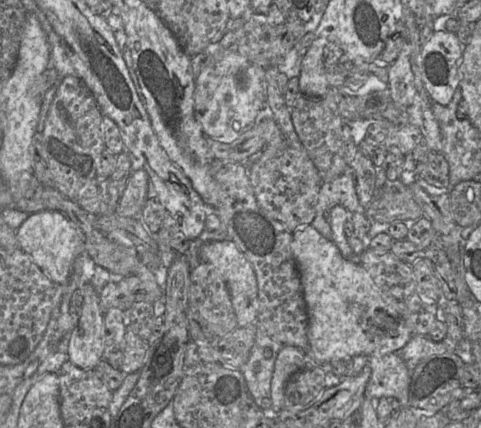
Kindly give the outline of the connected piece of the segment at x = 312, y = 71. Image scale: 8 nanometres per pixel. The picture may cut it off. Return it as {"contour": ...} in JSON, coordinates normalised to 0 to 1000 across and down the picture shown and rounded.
{"contour":[[[655,89],[626,140],[620,189],[630,222],[676,227],[686,208],[672,145],[674,110],[682,98],[676,89]]]}

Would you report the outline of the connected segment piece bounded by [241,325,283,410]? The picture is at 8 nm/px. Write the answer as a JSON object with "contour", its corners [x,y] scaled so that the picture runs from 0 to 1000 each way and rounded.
{"contour":[[[530,759],[530,801],[514,848],[501,860],[528,942],[547,958],[563,956],[563,886],[576,829],[588,804]]]}

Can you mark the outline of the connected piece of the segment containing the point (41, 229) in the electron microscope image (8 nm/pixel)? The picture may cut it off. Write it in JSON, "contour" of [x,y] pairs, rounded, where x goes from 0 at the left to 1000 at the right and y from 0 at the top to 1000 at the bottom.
{"contour":[[[119,491],[62,498],[33,537],[33,554],[42,579],[116,668],[141,659],[156,607],[177,586],[173,544],[135,500]]]}

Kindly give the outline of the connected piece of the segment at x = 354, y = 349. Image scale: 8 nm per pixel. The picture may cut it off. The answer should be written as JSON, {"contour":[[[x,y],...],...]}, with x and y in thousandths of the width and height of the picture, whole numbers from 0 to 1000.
{"contour":[[[649,526],[609,544],[605,568],[640,734],[640,820],[655,846],[827,825],[852,797],[850,750],[813,715],[751,617],[715,603]]]}

